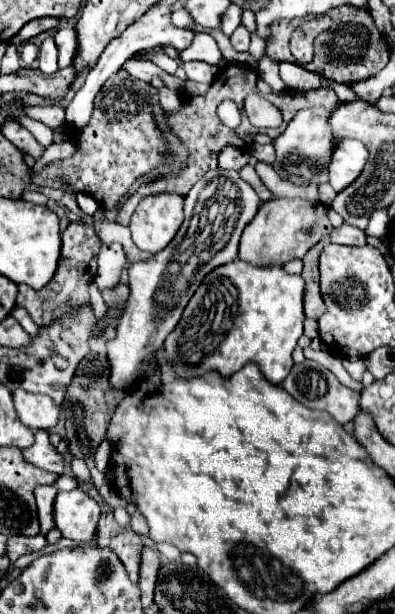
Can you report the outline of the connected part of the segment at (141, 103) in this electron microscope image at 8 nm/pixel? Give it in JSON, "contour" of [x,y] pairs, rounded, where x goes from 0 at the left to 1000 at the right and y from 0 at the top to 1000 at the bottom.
{"contour":[[[316,116],[291,119],[241,158],[241,178],[225,200],[185,223],[185,233],[195,236],[190,252],[134,262],[109,279],[78,275],[78,295],[99,305],[190,314],[210,311],[256,337],[296,337],[347,288],[418,262],[418,233],[382,187],[372,148],[377,138],[367,132],[316,122]]]}

